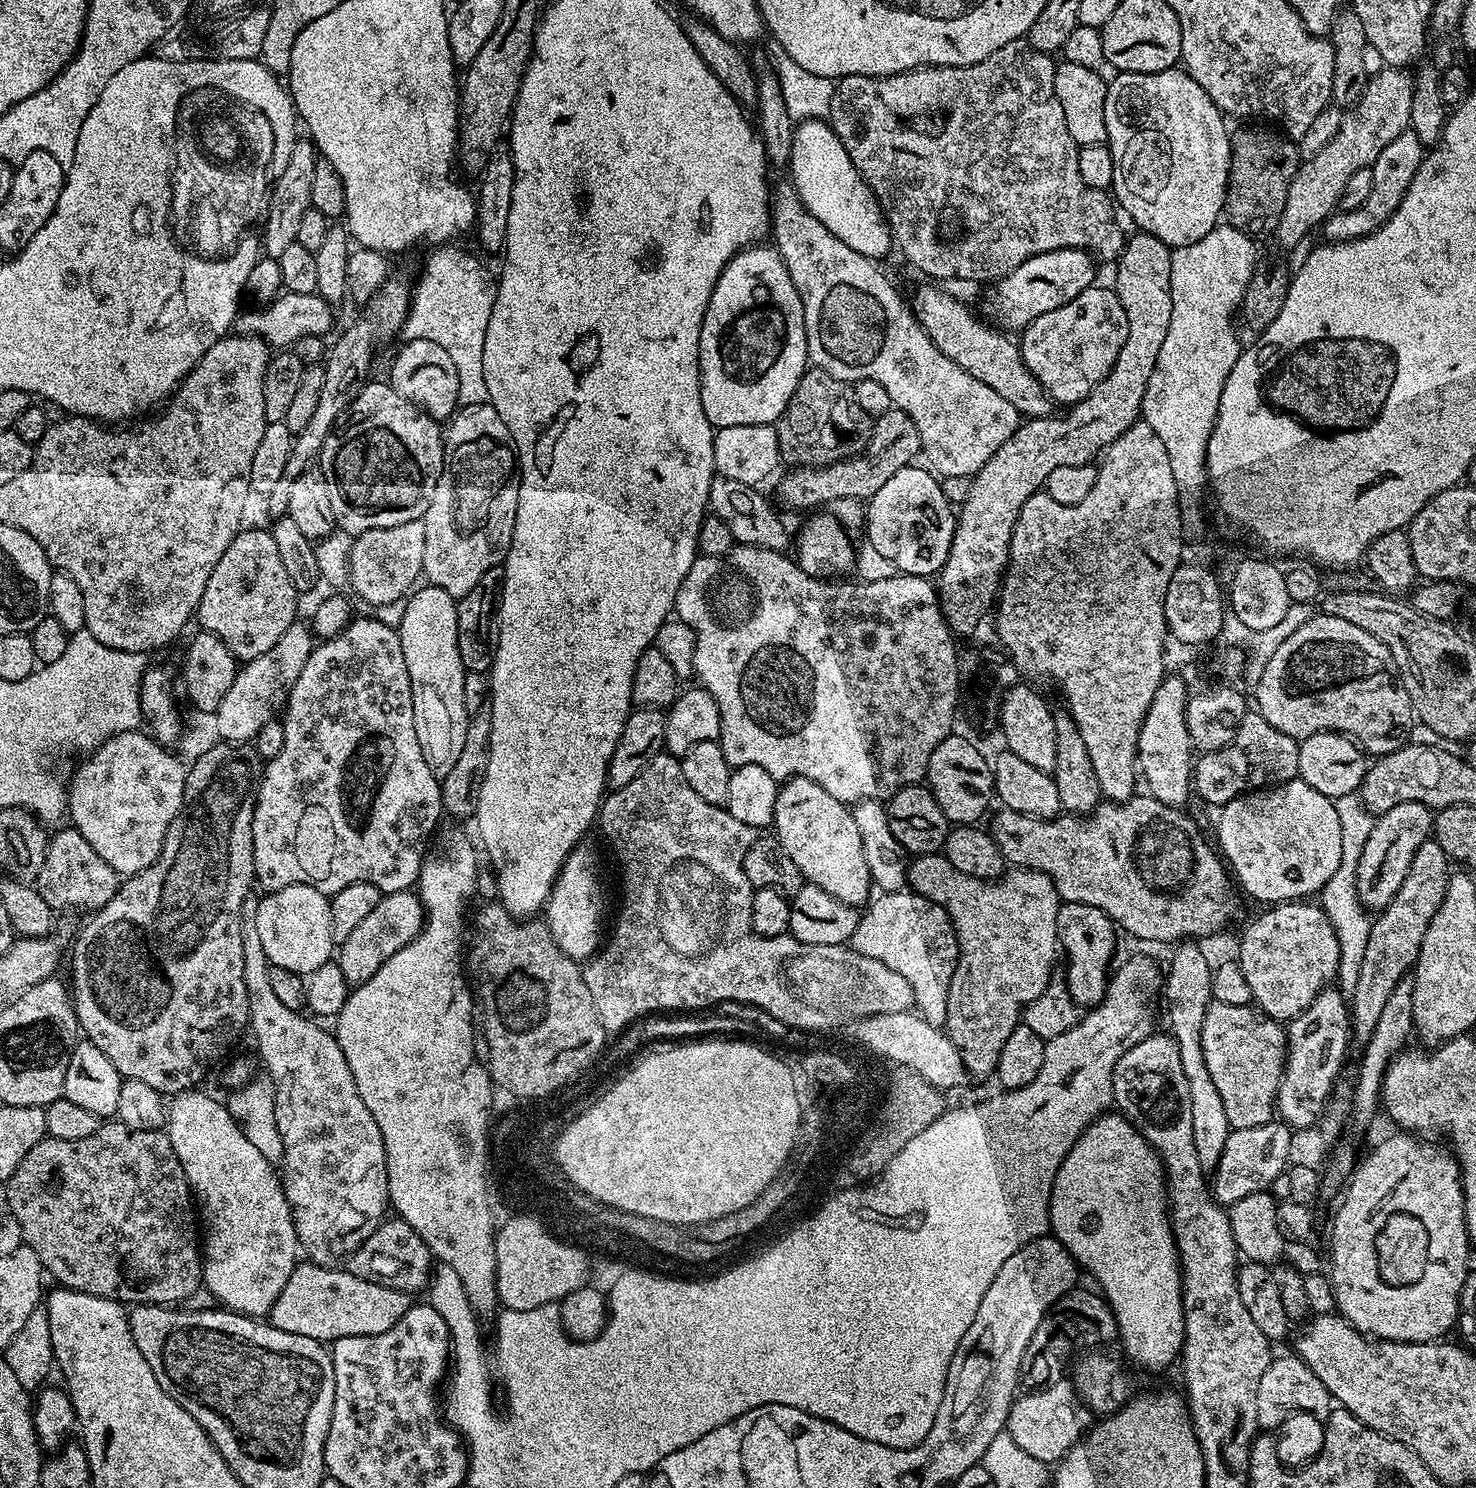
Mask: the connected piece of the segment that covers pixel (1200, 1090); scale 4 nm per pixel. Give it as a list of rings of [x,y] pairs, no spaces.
[[[1184,942],[1175,949],[1168,968],[1166,964],[1166,975],[1162,980],[1162,996],[1168,999],[1168,1024],[1170,1035],[1175,1040],[1180,1053],[1182,1054],[1182,1070],[1186,1070],[1186,1082],[1190,1082],[1190,1102],[1194,1106],[1194,1148],[1198,1150],[1198,1162],[1202,1162],[1202,1170],[1206,1174],[1215,1172],[1218,1162],[1222,1158],[1222,1150],[1226,1150],[1226,1138],[1230,1131],[1226,1109],[1222,1106],[1222,1097],[1214,1082],[1210,1082],[1210,1070],[1206,1070],[1206,1058],[1202,1058],[1202,1022],[1206,1022],[1206,1010],[1212,999],[1212,969],[1213,965],[1208,964],[1208,956],[1199,948],[1199,943]]]

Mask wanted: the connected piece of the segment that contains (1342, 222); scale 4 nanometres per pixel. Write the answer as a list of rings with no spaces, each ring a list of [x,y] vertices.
[[[1412,131],[1398,134],[1378,158],[1372,163],[1372,182],[1370,194],[1366,202],[1358,206],[1358,210],[1340,212],[1338,218],[1329,218],[1322,225],[1323,239],[1328,242],[1339,242],[1341,240],[1357,240],[1360,236],[1369,236],[1374,230],[1378,230],[1398,210],[1406,190],[1410,190],[1410,182],[1414,182],[1414,174],[1418,174],[1418,166],[1424,161],[1426,146],[1418,138],[1418,134]]]

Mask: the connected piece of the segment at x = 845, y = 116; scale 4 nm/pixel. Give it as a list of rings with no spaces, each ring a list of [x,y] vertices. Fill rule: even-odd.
[[[1021,38],[1014,42],[1006,42],[1006,46],[994,50],[990,58],[982,58],[982,62],[965,68],[925,66],[911,68],[893,76],[841,76],[835,81],[827,121],[832,125],[834,134],[838,134],[846,154],[850,154],[850,162],[868,183],[868,189],[875,194],[876,200],[880,203],[892,231],[895,247],[904,251],[905,258],[918,271],[933,276],[936,279],[933,281],[995,282],[1010,270],[1022,266],[1022,262],[1026,262],[1030,257],[1063,248],[1080,248],[1089,254],[1101,252],[1109,262],[1117,259],[1126,236],[1125,233],[1120,233],[1120,228],[1112,217],[1114,204],[1109,193],[1086,186],[1086,182],[1082,182],[1082,174],[1078,170],[1080,148],[1074,142],[1074,138],[1070,138],[1070,130],[1066,127],[1066,114],[1062,114],[1062,102],[1058,102],[1054,94],[1056,66],[1057,61],[1049,53],[1039,52],[1027,39]]]

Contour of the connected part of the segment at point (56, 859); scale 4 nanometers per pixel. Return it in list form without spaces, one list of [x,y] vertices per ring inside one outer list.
[[[65,826],[49,837],[42,869],[36,879],[36,889],[53,910],[86,908],[92,912],[105,905],[116,893],[118,874],[92,851],[82,834],[71,826]]]

